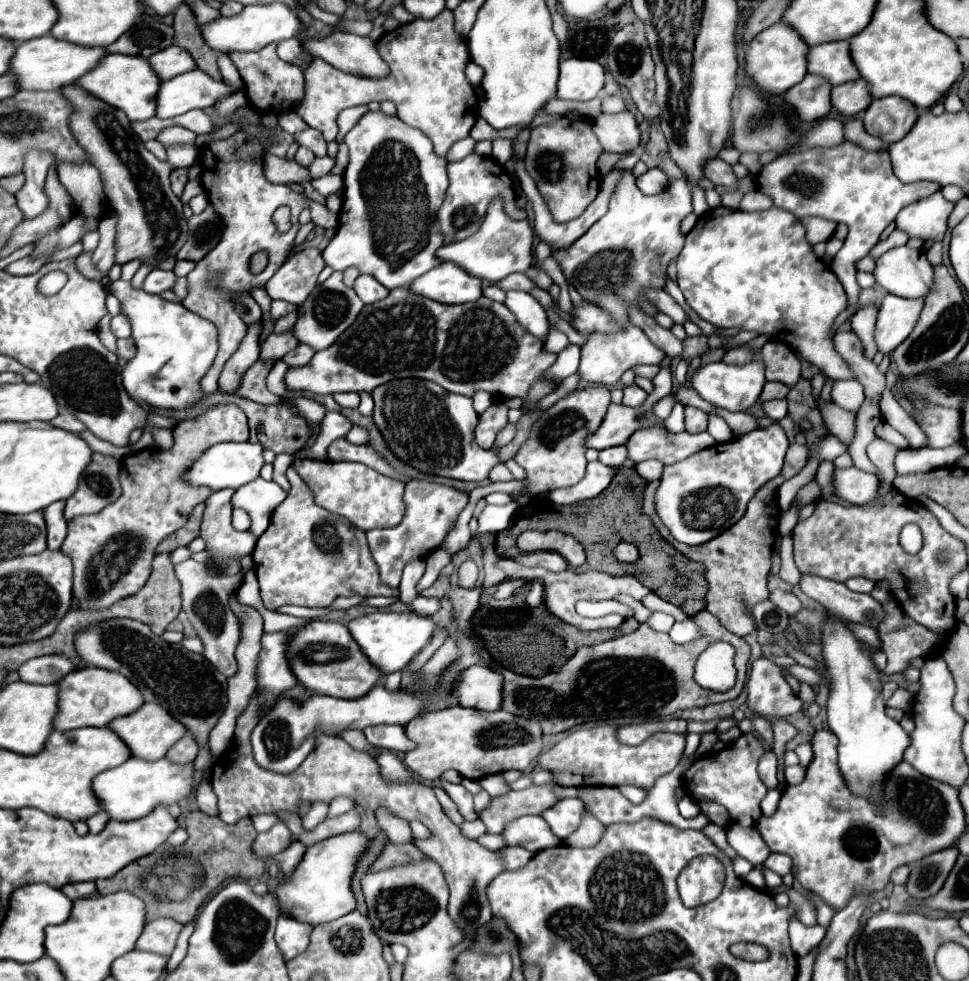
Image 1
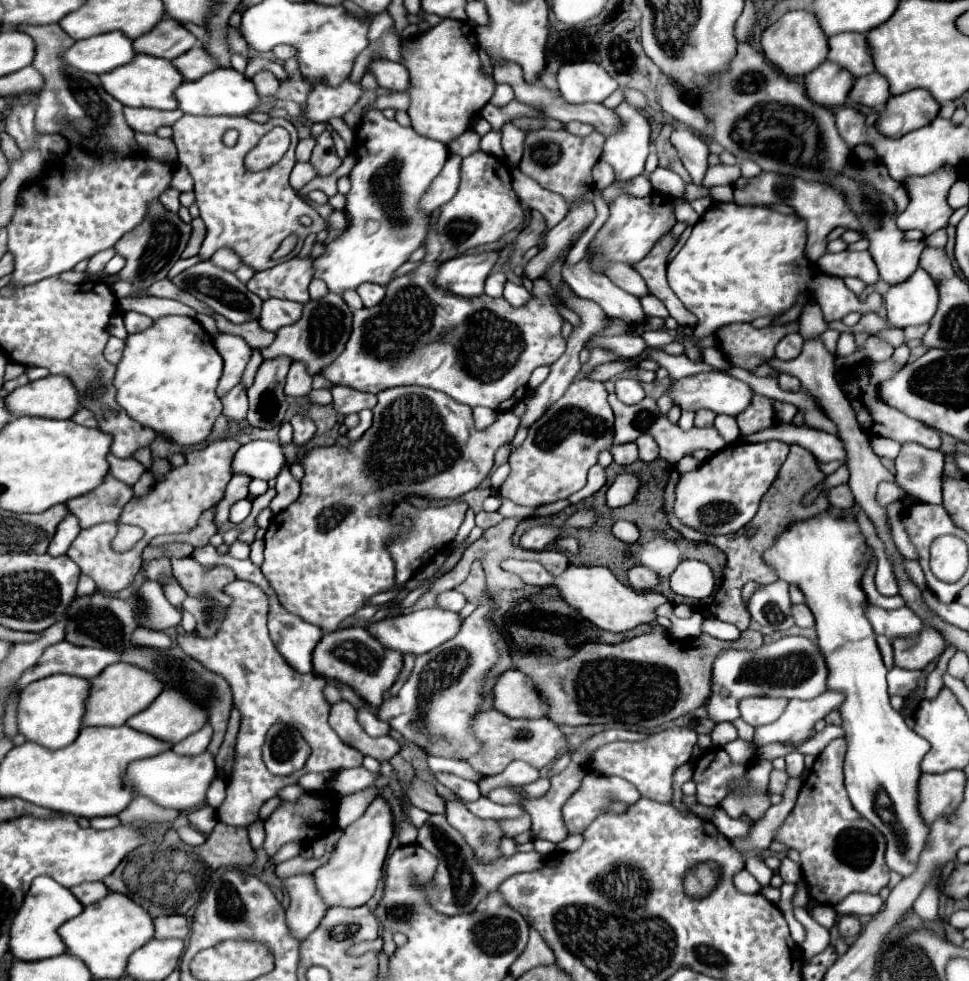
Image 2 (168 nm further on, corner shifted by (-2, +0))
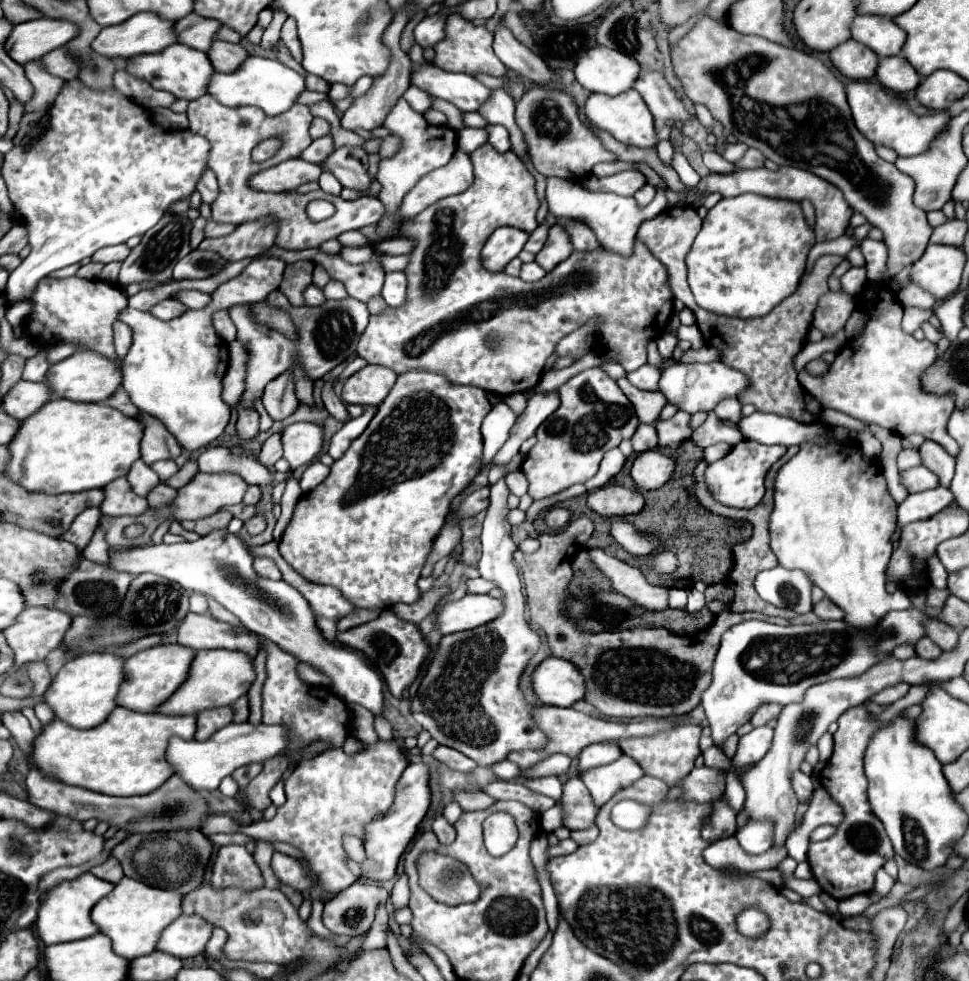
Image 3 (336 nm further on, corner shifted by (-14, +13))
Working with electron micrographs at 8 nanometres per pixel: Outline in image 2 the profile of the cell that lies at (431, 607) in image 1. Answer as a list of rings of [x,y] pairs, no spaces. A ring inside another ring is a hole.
[[[456,590],[442,592],[442,594],[438,596],[438,604],[440,604],[440,608],[444,608],[444,610],[460,612],[460,610],[464,608],[464,604],[466,604],[466,596],[460,594],[460,592],[456,592]]]

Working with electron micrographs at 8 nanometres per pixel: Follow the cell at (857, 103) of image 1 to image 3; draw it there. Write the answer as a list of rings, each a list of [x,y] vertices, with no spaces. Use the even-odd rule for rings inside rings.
[[[896,55],[880,59],[876,69],[876,81],[894,93],[908,93],[918,87],[920,75],[902,55]]]

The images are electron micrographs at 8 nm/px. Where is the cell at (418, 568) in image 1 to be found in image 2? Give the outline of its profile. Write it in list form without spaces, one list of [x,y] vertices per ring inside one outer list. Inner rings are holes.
[[[428,608],[428,610],[418,610],[406,616],[394,616],[394,618],[386,618],[378,624],[370,624],[368,630],[372,634],[376,634],[380,638],[380,642],[386,648],[394,648],[402,654],[412,652],[416,656],[430,652],[432,648],[448,642],[450,638],[454,638],[462,626],[462,618],[458,612],[450,612],[450,610],[442,610],[442,608]]]

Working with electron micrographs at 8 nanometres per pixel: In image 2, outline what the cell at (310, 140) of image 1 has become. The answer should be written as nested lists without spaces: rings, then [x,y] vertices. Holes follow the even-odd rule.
[[[322,132],[316,138],[316,142],[318,144],[316,144],[314,152],[312,152],[310,164],[314,166],[318,176],[328,176],[328,174],[332,174],[342,164],[342,158],[334,150],[334,140],[332,140],[330,132]]]

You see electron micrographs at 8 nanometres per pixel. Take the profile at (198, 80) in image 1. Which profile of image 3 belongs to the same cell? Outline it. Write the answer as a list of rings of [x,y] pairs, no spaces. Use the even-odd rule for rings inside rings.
[[[248,57],[242,67],[234,73],[214,73],[208,83],[208,93],[218,99],[218,103],[226,107],[242,107],[242,105],[256,105],[264,109],[266,115],[278,115],[288,111],[298,93],[306,89],[304,77],[296,71],[284,67],[276,59],[264,59],[264,57]]]

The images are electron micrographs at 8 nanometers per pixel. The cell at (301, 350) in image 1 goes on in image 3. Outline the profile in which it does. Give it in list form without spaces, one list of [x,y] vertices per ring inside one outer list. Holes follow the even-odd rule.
[[[324,379],[324,387],[322,387],[322,401],[324,401],[324,407],[326,411],[336,417],[338,421],[348,421],[348,411],[346,411],[346,405],[340,401],[340,397],[336,397],[336,393],[332,391],[332,381]]]

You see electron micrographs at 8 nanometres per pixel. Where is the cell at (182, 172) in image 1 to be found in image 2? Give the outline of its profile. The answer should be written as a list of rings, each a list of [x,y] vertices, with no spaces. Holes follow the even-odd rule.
[[[168,188],[158,200],[160,200],[160,204],[162,204],[166,210],[170,210],[170,212],[178,212],[178,208],[180,208],[178,196],[180,196],[180,192],[174,192],[174,188]]]

